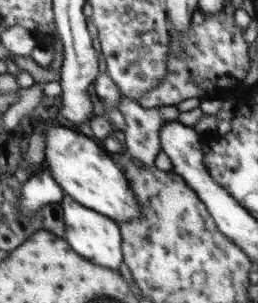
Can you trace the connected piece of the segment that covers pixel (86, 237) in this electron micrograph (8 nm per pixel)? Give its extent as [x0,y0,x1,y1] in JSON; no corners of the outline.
[60,194,123,271]

